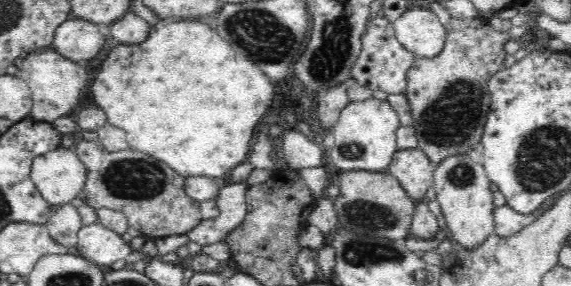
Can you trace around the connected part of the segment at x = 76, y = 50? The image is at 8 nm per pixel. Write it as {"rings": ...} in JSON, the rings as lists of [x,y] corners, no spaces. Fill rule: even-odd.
{"rings":[[[71,17],[55,28],[50,49],[72,61],[91,60],[106,44],[97,24]]]}

